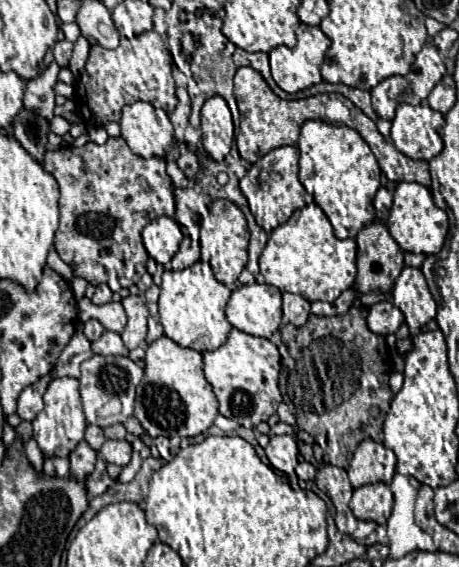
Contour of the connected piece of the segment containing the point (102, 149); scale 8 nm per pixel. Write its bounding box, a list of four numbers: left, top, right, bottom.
[43,137,175,291]

